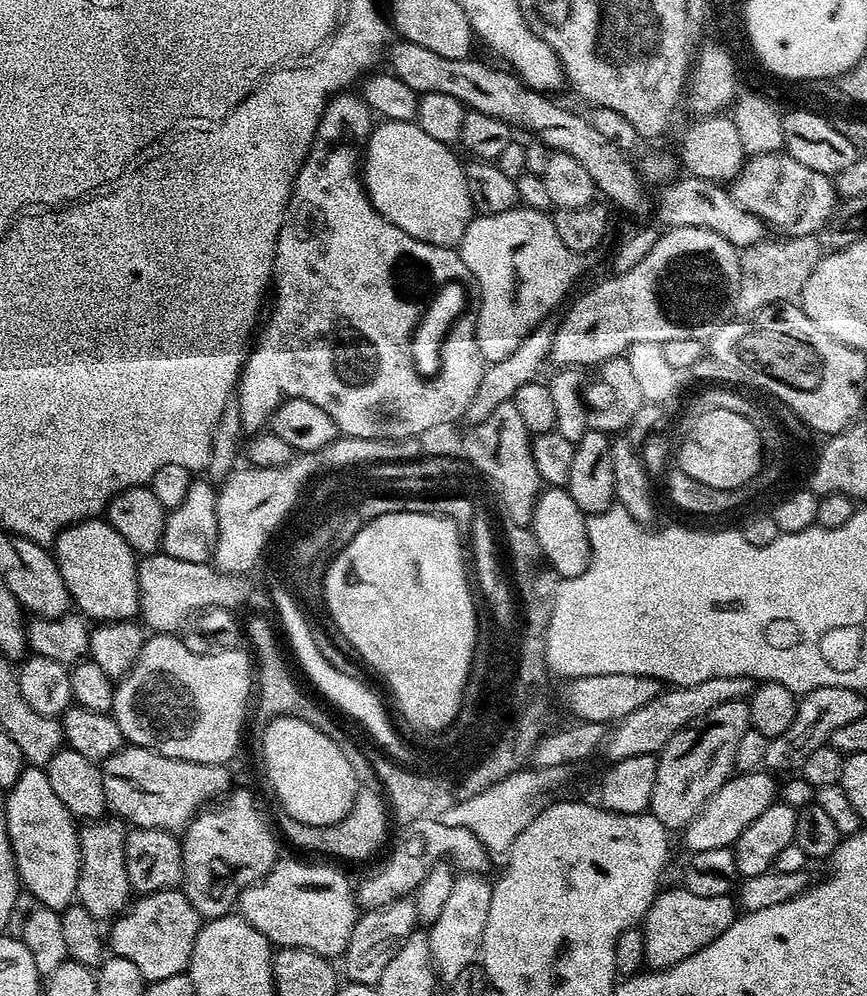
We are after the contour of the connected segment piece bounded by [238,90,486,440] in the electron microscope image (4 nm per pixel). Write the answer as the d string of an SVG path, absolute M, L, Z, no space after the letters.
M345 90L328 101L322 118L318 122L316 140L308 151L307 160L304 161L303 166L298 170L296 179L292 182L292 197L288 200L288 215L284 217L284 225L278 234L276 257L272 263L272 284L274 285L274 296L276 292L276 301L272 304L272 313L269 314L268 321L266 321L266 316L251 345L238 385L242 426L245 433L248 434L256 434L267 429L272 416L284 400L306 398L306 402L314 402L314 406L322 406L322 410L326 410L326 414L330 414L330 418L334 418L337 429L343 435L354 438L378 438L379 440L420 438L423 437L423 432L428 432L431 428L440 428L443 424L459 421L464 415L466 406L470 406L470 398L474 398L474 394L478 391L478 382L482 382L486 362L482 358L482 350L478 350L476 317L472 314L461 316L453 324L443 343L441 369L438 370L436 376L426 378L415 369L411 358L412 332L415 331L419 320L427 309L428 301L434 299L439 288L447 283L471 281L472 271L466 266L466 262L462 262L459 251L455 247L434 246L430 242L410 238L410 234L406 234L406 230L398 230L398 226L394 226L394 222L390 222L382 214L378 214L378 210L374 210L362 179L362 149L367 144L368 136L374 127L374 113L365 100L356 94L351 96L350 93L351 91Z

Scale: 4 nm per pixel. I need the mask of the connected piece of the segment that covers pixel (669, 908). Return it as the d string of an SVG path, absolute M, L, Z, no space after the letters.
M683 886L666 888L657 891L642 921L646 942L644 963L652 970L673 968L678 962L698 954L698 950L710 946L714 938L726 934L738 919L738 904L731 895L702 898L699 894L690 894L690 890Z

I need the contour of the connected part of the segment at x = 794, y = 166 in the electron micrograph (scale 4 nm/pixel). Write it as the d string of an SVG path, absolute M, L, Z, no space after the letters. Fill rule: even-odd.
M787 151L771 152L761 156L751 157L745 163L736 179L731 181L730 191L732 197L744 210L750 210L759 220L764 221L769 229L777 228L777 233L789 236L815 237L816 231L827 229L829 220L836 213L838 207L838 193L833 177L822 174L818 170L810 170L810 166L802 166Z

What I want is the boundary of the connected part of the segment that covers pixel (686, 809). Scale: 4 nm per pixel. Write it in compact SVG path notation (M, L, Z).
M731 700L706 714L690 728L684 728L664 747L656 761L656 777L654 778L654 794L650 805L651 815L662 822L662 826L669 830L683 830L688 823L698 815L702 806L711 798L719 788L733 775L732 767L736 764L736 755L740 752L740 743L744 735L749 735L752 723L750 722L750 710L748 700Z

